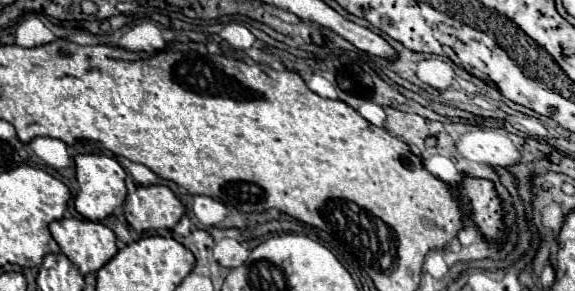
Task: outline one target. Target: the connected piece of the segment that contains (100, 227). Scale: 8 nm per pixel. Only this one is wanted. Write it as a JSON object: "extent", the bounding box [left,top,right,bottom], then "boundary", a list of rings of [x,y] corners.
{"extent":[50,218,118,274],"boundary":[[[64,218],[52,222],[50,232],[82,274],[98,272],[118,252],[116,234],[100,222]]]}

